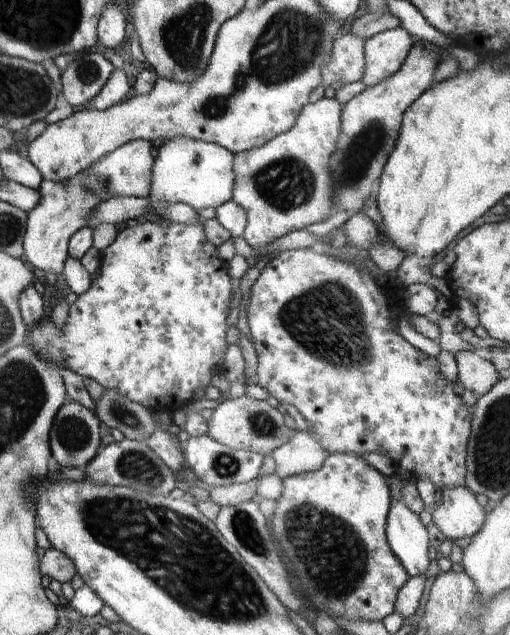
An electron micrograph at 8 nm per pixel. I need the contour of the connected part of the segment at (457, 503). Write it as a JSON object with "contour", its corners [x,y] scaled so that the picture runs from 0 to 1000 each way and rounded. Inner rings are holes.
{"contour":[[[916,765],[867,770],[859,778],[847,824],[871,844],[890,850],[922,847],[949,828],[957,806]]]}

